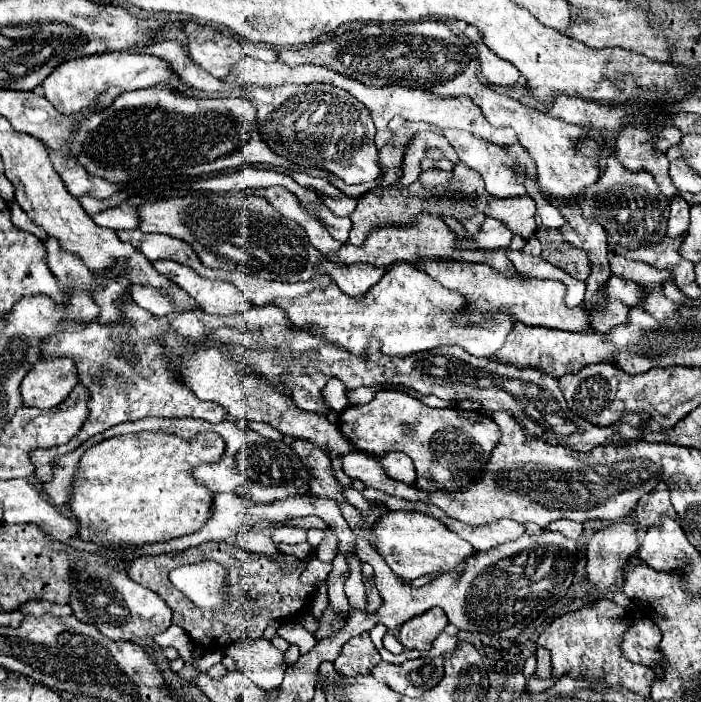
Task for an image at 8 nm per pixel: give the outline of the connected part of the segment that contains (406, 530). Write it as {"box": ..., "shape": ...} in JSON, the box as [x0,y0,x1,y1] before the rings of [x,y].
{"box":[373,511,477,581],"shape":[[[391,511],[373,529],[377,535],[377,551],[387,565],[405,581],[413,581],[423,575],[457,571],[457,579],[463,573],[465,559],[477,555],[471,543],[449,531],[441,521],[413,511]]]}

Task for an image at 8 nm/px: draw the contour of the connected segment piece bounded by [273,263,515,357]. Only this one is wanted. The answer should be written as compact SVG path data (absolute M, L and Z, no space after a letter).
M411 263L391 265L387 269L387 273L383 275L383 279L377 285L373 285L371 291L367 291L363 297L347 297L335 283L331 283L325 291L313 291L309 295L295 297L293 301L277 299L277 301L273 301L273 305L285 309L295 327L311 329L311 331L323 335L329 343L339 345L339 347L343 347L343 349L347 349L355 355L365 355L369 337L377 337L381 341L381 353L391 355L391 357L393 355L405 357L405 355L413 355L413 353L419 353L419 351L437 349L437 347L443 347L443 345L459 345L471 355L491 357L505 343L507 335L515 327L515 319L509 313L471 311L469 301L461 293L445 289L435 279L431 279L425 271L417 269Z

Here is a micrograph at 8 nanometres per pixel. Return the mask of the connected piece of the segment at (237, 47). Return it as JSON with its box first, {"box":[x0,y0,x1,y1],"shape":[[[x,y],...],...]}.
{"box":[179,21,245,77],"shape":[[[193,21],[179,23],[187,41],[191,57],[213,77],[225,77],[233,71],[233,65],[245,55],[245,43],[235,37],[225,37],[215,33],[207,25],[197,25]]]}

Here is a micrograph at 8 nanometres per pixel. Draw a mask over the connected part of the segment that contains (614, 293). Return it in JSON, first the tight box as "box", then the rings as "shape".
{"box":[603,275,643,309],"shape":[[[615,275],[609,277],[603,293],[609,299],[619,299],[629,309],[639,307],[643,303],[643,289],[639,289],[639,285],[635,285],[635,281],[627,281],[623,277],[615,277]]]}

